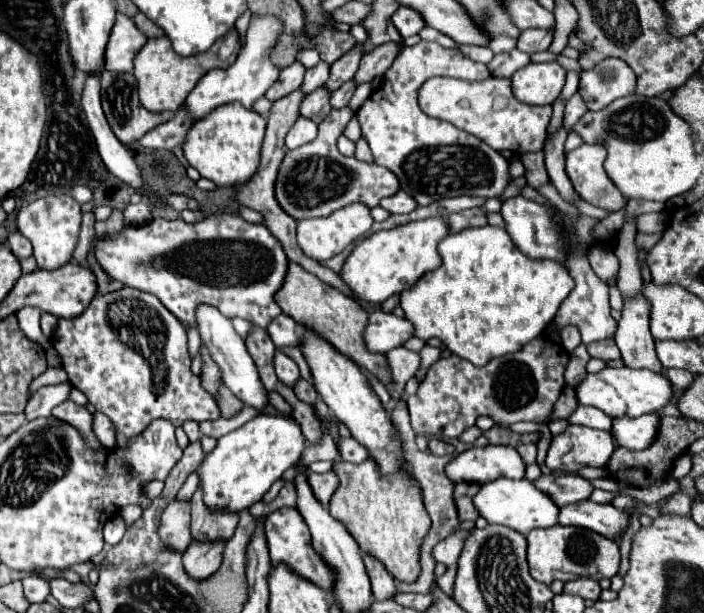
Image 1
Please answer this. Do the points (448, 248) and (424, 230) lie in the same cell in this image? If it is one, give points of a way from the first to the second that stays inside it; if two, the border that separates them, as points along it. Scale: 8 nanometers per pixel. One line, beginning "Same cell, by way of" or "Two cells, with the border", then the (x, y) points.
Two cells, with the border (411, 289), (418, 283), (420, 278), (423, 278), (428, 272), (439, 268), (439, 265), (442, 265), (442, 258), (438, 254), (437, 247), (449, 233)

